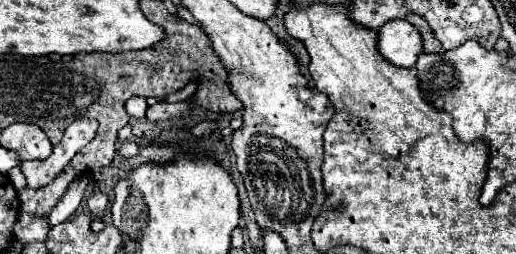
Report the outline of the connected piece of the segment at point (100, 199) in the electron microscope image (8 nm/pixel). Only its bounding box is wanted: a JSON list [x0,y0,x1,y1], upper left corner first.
[87,191,109,217]

